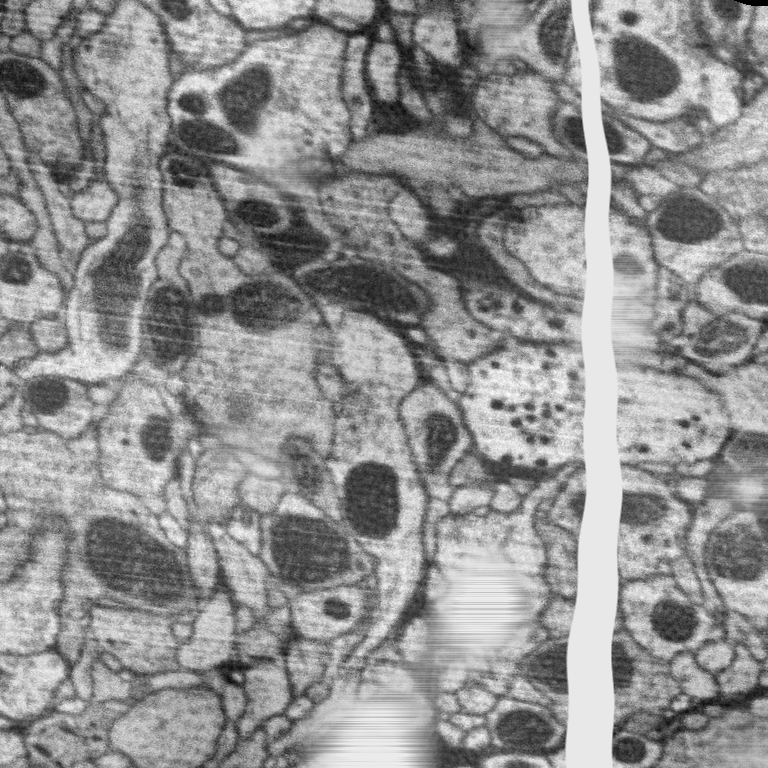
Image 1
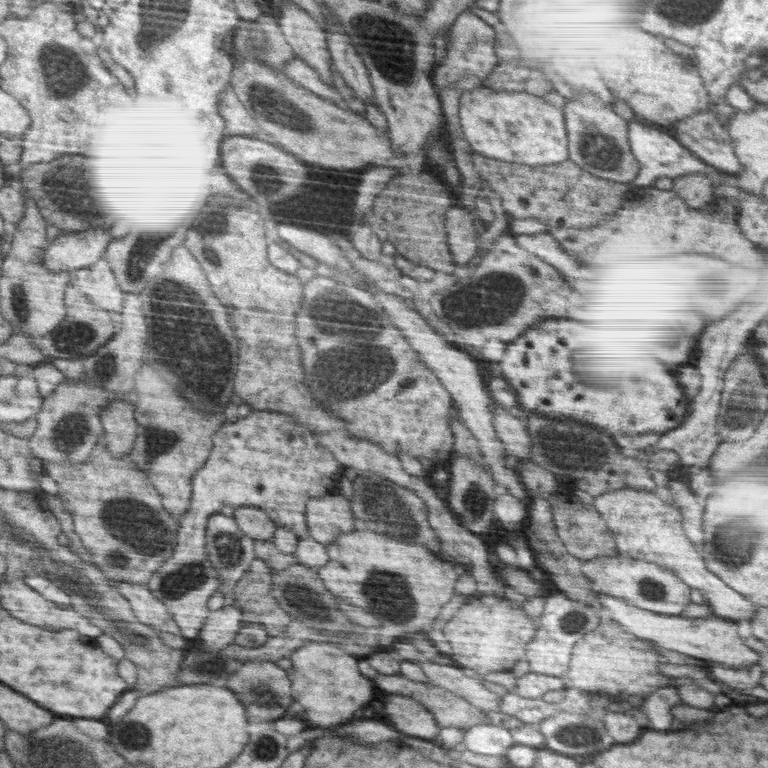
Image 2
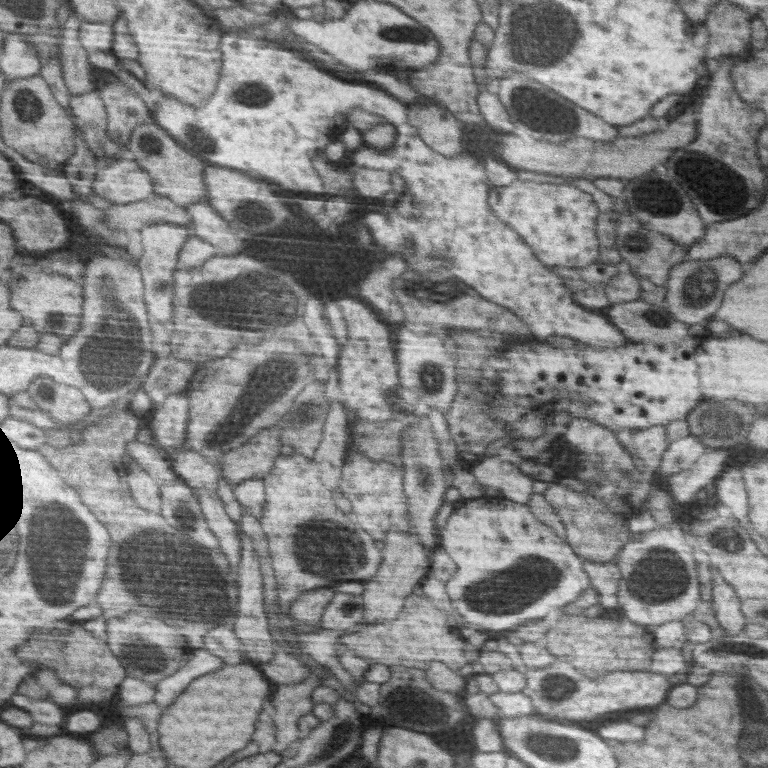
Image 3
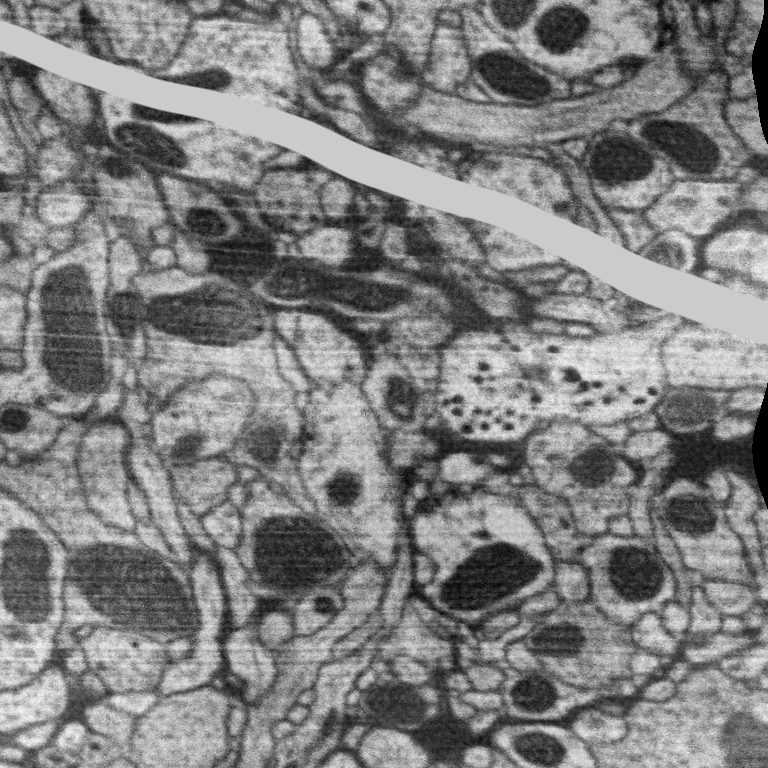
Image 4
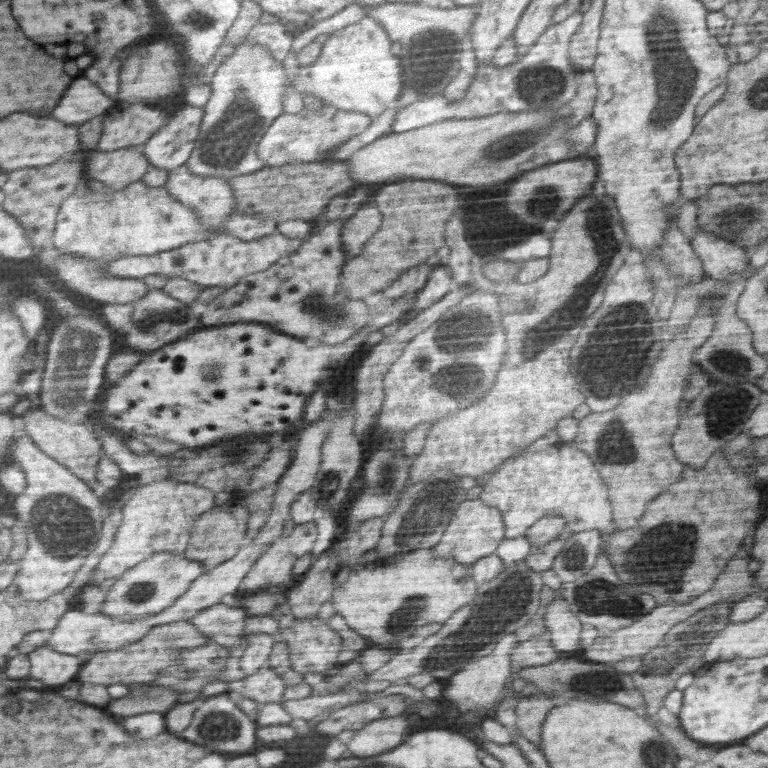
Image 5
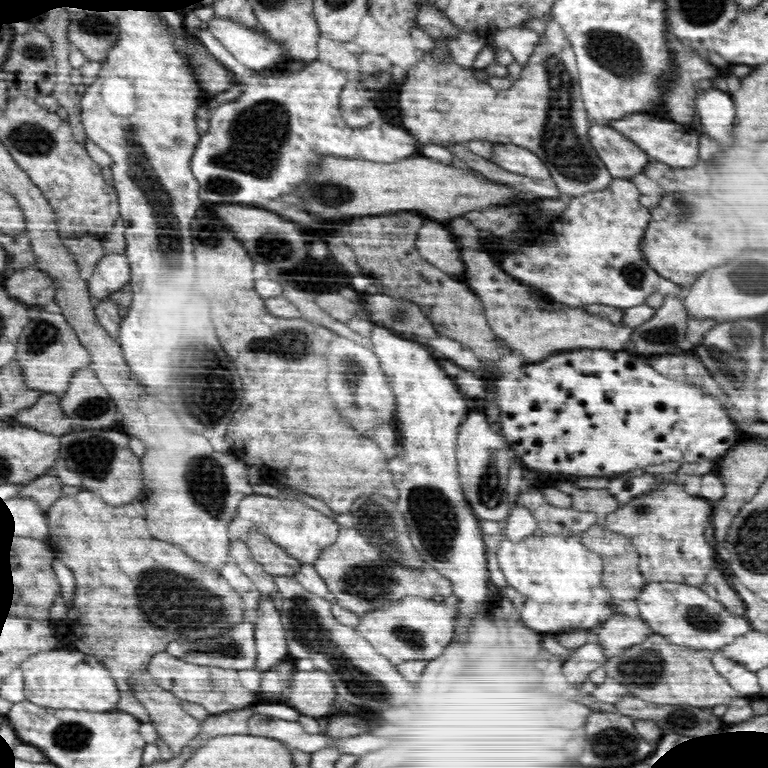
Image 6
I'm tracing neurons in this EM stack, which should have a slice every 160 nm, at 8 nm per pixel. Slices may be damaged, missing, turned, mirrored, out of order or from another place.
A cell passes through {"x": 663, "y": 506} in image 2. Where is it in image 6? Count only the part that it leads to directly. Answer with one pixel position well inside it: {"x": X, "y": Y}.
{"x": 666, "y": 526}

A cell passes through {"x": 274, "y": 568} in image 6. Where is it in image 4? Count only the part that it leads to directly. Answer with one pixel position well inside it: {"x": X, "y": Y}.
{"x": 204, "y": 485}

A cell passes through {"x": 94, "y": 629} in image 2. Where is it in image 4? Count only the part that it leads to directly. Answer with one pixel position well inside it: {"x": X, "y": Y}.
{"x": 10, "y": 638}

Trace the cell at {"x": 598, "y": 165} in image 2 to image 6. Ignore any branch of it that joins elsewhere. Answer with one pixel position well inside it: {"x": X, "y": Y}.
{"x": 440, "y": 103}

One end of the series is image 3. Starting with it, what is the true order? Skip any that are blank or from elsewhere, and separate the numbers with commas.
3, 4, 1, 6, 5, 2

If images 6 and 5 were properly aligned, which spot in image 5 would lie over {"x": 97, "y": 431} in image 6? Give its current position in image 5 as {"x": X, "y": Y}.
{"x": 719, "y": 383}

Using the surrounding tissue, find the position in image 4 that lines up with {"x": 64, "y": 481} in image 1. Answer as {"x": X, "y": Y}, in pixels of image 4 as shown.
{"x": 37, "y": 510}

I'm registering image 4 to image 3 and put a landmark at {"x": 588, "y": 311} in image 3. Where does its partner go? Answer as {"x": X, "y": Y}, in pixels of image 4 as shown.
{"x": 551, "y": 305}

